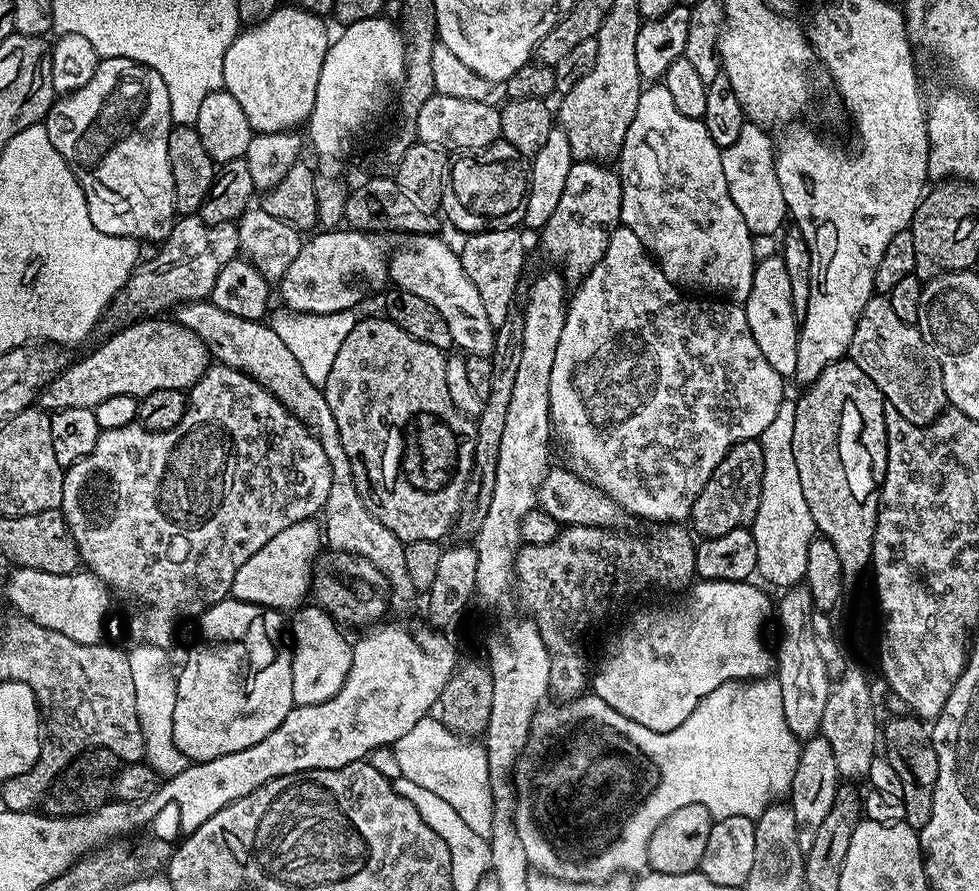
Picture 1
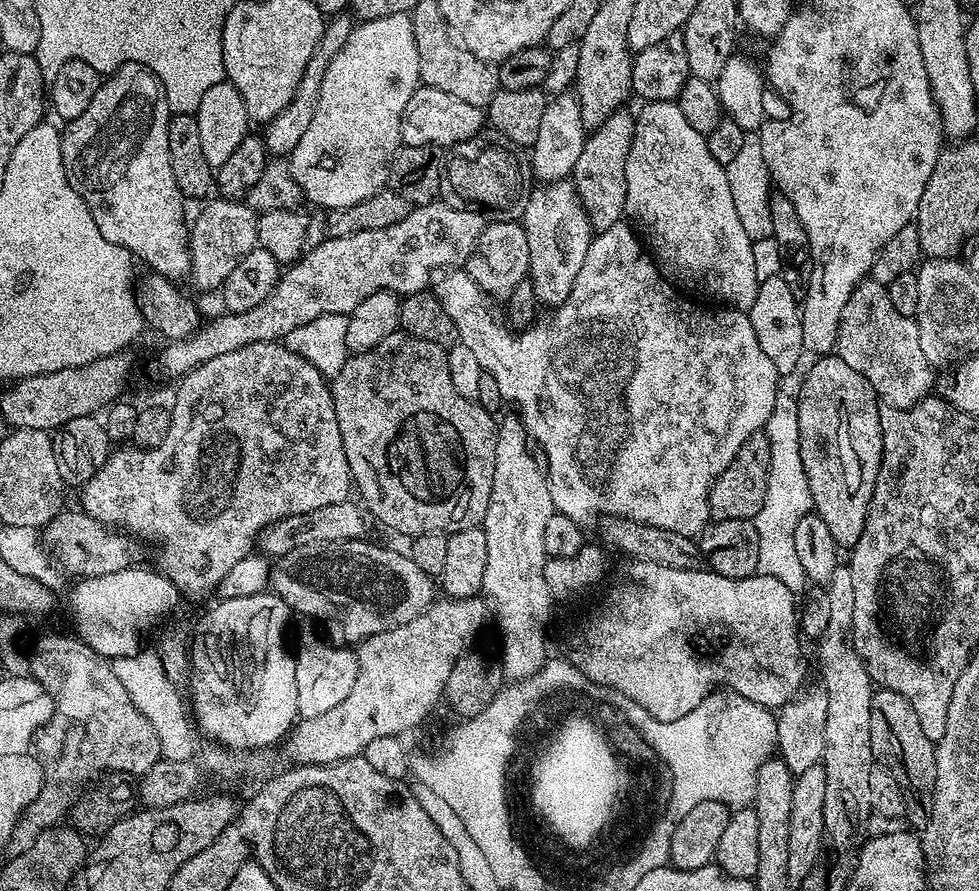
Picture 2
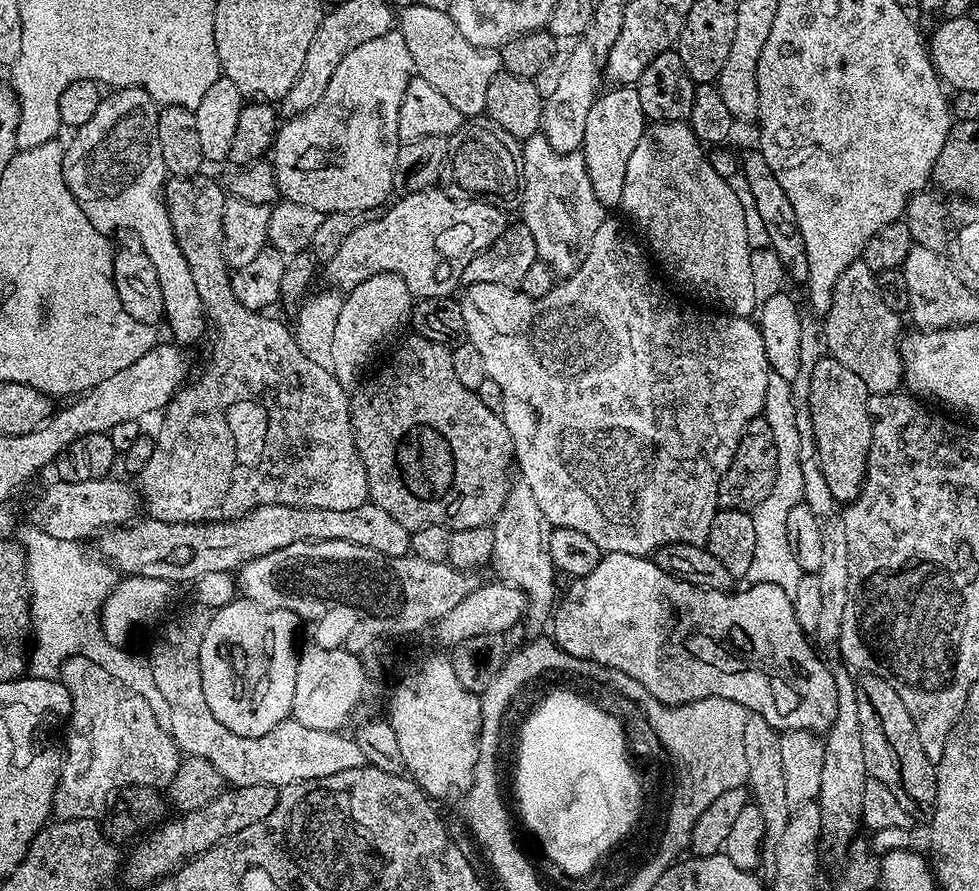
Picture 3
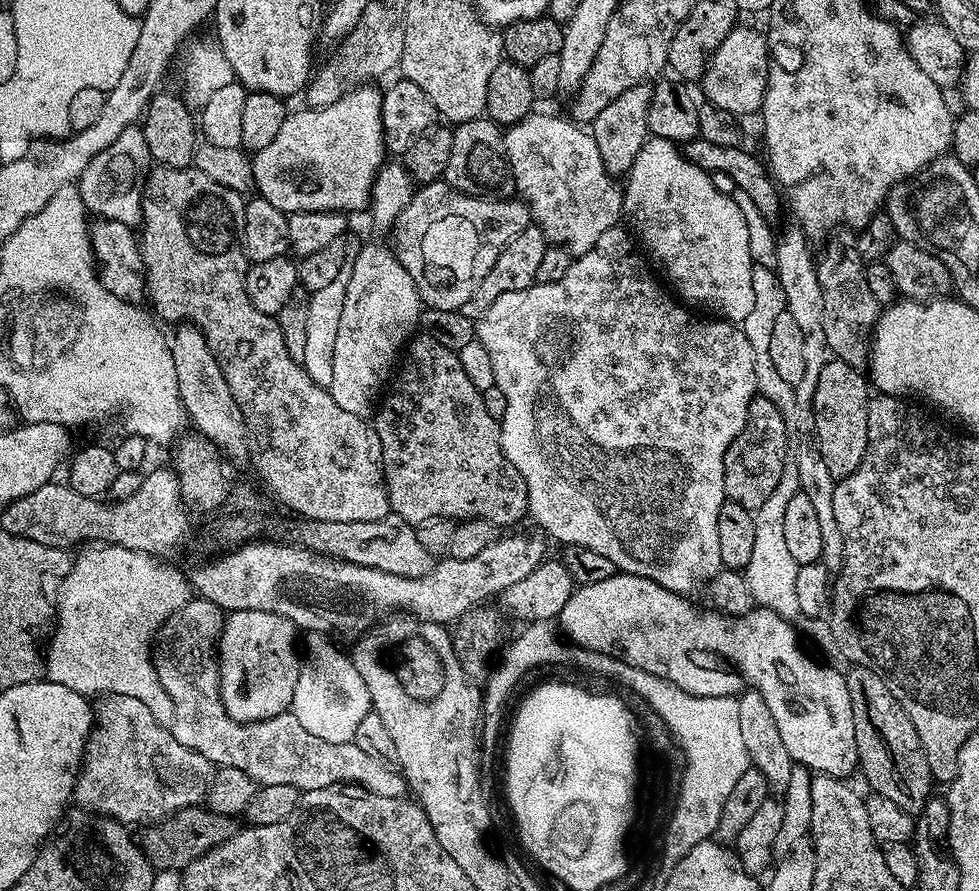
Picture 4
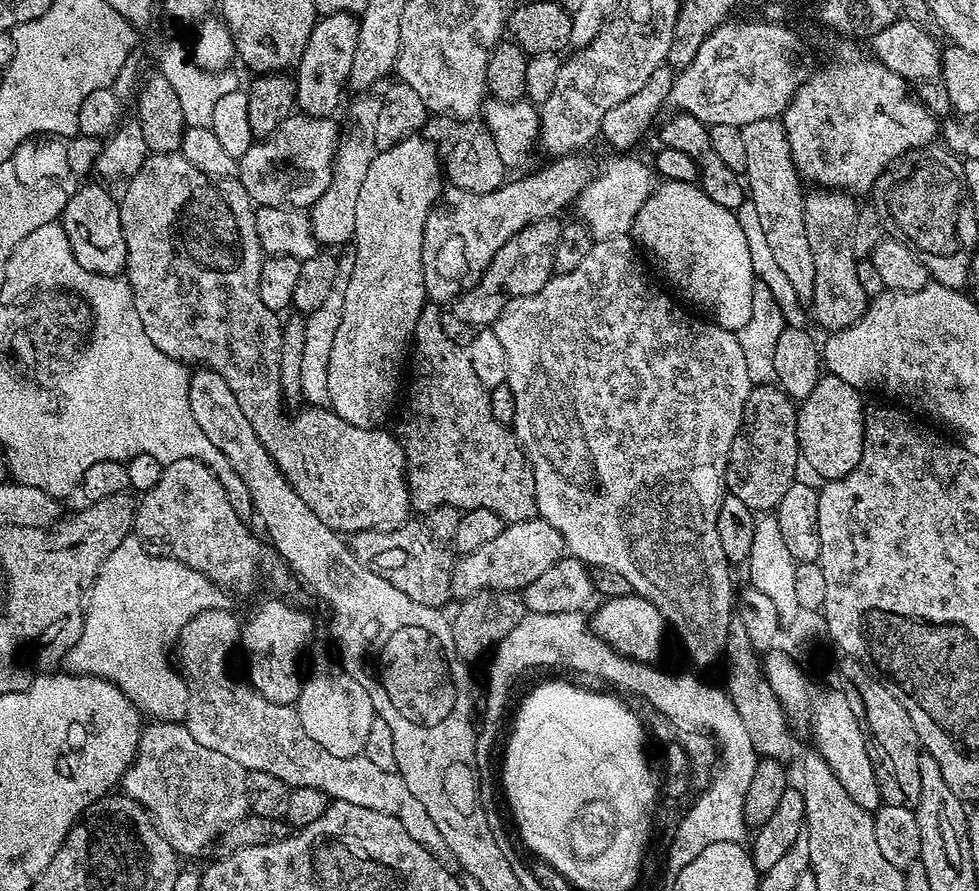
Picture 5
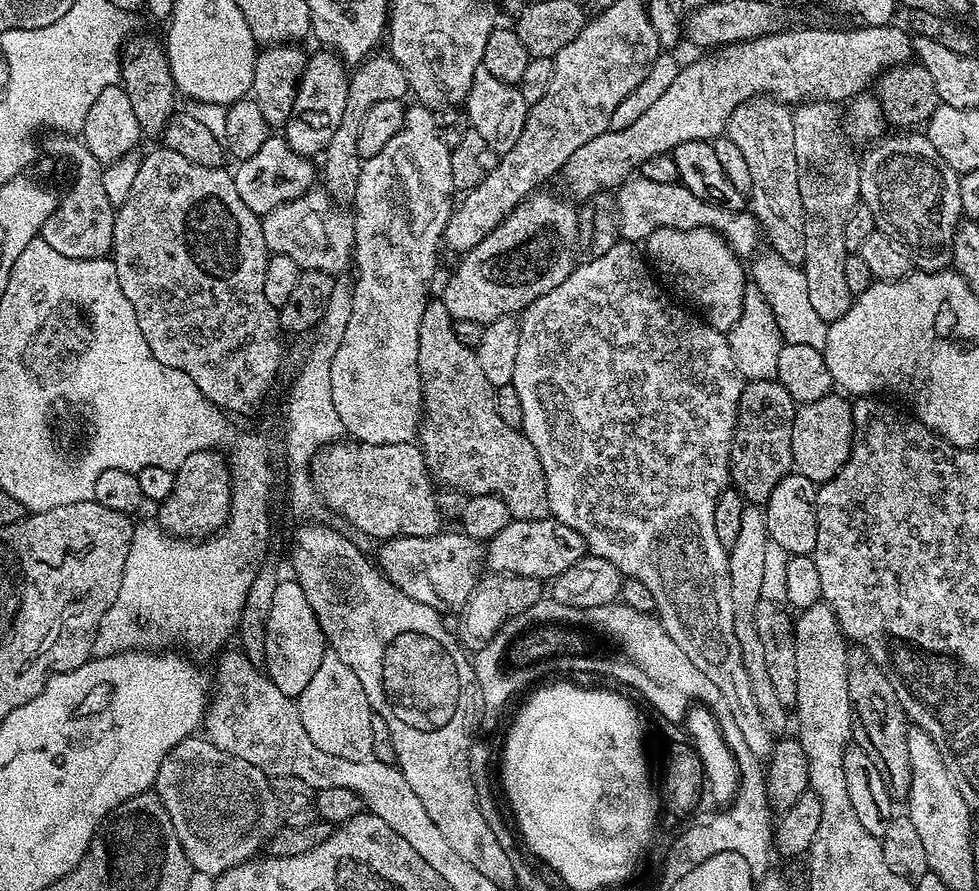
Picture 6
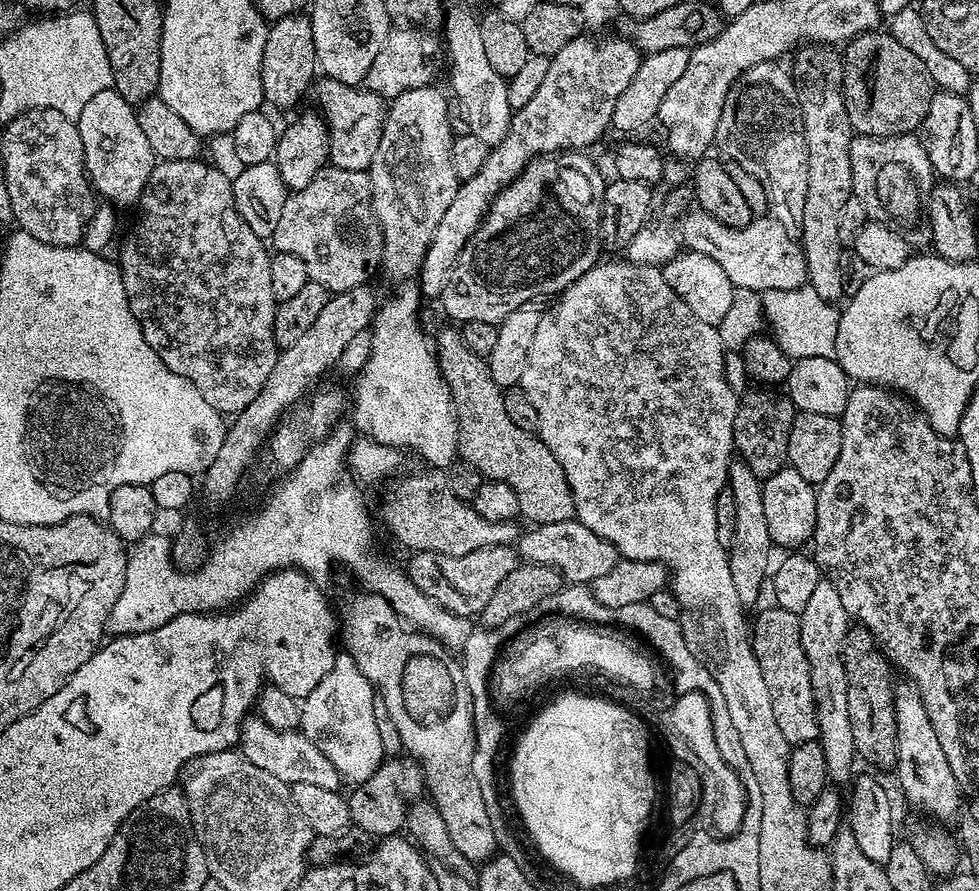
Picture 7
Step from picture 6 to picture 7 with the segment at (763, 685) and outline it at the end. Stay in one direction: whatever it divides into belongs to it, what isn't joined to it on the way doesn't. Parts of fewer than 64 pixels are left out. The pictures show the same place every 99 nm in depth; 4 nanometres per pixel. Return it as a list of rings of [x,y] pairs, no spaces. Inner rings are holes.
[[[736,458],[728,468],[726,487],[734,494],[734,538],[726,550],[730,562],[730,579],[734,581],[734,590],[738,590],[738,602],[742,602],[745,610],[752,610],[756,608],[762,582],[769,579],[774,553],[770,530],[766,526],[766,513],[762,507],[764,485],[761,477],[756,476],[744,460]]]

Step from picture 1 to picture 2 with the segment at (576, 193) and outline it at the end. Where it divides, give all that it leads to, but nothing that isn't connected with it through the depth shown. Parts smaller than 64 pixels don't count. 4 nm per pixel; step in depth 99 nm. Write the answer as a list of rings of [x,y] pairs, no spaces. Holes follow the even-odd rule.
[[[618,110],[606,118],[597,128],[587,133],[582,154],[578,162],[574,162],[571,181],[584,204],[593,229],[596,232],[605,232],[610,226],[621,223],[625,215],[626,202],[626,158],[630,154],[630,146],[634,138],[636,121],[630,111]]]

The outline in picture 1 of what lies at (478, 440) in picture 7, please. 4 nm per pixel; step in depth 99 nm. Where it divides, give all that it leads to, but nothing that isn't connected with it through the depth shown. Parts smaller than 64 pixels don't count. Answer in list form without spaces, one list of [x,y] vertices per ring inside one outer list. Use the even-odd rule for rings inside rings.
[[[372,316],[369,320],[361,319],[358,324],[358,340],[360,336],[360,364],[356,360],[341,359],[332,370],[332,378],[326,388],[328,405],[334,414],[334,422],[338,422],[338,438],[342,438],[342,447],[346,450],[346,458],[350,458],[350,470],[354,470],[354,486],[358,486],[358,494],[362,502],[399,540],[405,542],[422,542],[423,540],[443,541],[443,536],[457,523],[462,511],[462,501],[468,492],[468,484],[472,478],[475,462],[476,426],[473,417],[465,416],[454,406],[450,398],[450,389],[446,386],[446,362],[448,356],[443,351],[426,342],[418,342],[418,338],[410,338],[406,330],[402,330],[394,321]]]

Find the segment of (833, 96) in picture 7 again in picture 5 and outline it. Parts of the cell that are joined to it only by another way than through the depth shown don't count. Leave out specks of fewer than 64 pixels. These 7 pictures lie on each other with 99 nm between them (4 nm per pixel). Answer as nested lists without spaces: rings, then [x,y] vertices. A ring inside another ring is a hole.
[[[823,186],[809,191],[804,197],[806,238],[814,258],[814,294],[810,301],[810,312],[827,330],[849,328],[862,318],[870,303],[869,296],[858,283],[857,258],[854,250],[850,250],[850,230],[858,207],[857,201],[852,200],[855,199],[847,192]]]

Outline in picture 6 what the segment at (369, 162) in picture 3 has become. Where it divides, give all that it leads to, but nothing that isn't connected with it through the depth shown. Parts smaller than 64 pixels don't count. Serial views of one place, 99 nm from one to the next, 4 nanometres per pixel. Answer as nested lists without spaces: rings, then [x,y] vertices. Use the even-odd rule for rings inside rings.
[[[269,135],[268,140],[262,144],[262,148],[256,154],[235,165],[237,168],[234,168],[234,177],[239,197],[255,214],[263,216],[270,210],[298,198],[313,187],[315,180],[312,179],[315,176],[317,179],[318,168],[311,163],[313,161],[309,157],[296,153],[283,135]]]

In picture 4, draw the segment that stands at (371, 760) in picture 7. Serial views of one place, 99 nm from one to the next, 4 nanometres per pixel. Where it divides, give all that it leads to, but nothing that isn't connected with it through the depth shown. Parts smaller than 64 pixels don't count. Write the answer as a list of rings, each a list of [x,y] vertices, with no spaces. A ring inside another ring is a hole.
[[[322,632],[307,633],[306,639],[302,644],[302,659],[300,662],[300,673],[298,674],[298,686],[294,686],[294,698],[292,699],[291,714],[294,718],[298,718],[298,722],[302,722],[302,727],[305,730],[310,730],[310,734],[315,734],[317,738],[322,738],[324,742],[331,744],[350,744],[353,743],[355,734],[357,733],[358,725],[361,723],[362,718],[367,716],[368,712],[372,711],[372,699],[370,698],[370,690],[366,690],[366,682],[362,682],[362,674],[358,674],[358,670],[354,666],[351,655],[347,651],[344,652],[339,648],[339,643],[333,642],[329,637],[325,636]]]

